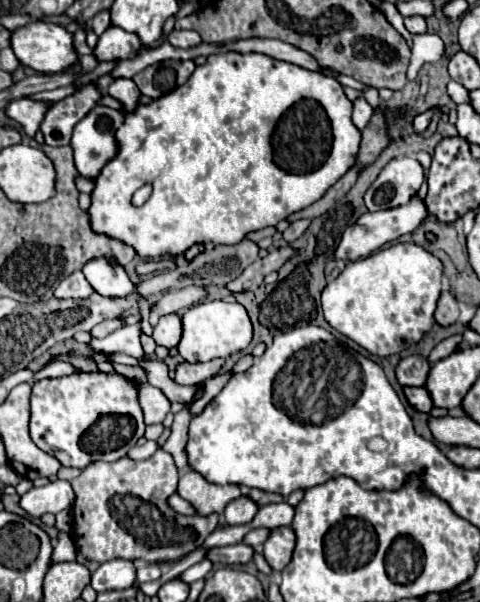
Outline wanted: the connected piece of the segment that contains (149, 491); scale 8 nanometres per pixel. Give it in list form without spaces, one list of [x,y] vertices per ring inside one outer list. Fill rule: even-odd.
[[[161,448],[147,460],[129,460],[127,456],[117,462],[93,462],[89,464],[77,478],[71,480],[75,502],[73,502],[73,538],[77,552],[83,548],[83,556],[91,562],[107,562],[113,558],[127,558],[127,560],[179,560],[187,556],[191,550],[203,544],[203,540],[219,526],[219,514],[213,516],[177,516],[165,500],[175,494],[179,480],[177,466],[171,454],[163,452]]]

